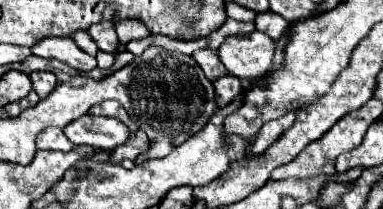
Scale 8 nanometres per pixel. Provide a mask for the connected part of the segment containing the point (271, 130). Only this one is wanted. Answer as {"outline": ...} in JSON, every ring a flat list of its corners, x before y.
{"outline":[[288,112,288,114,284,114,282,118,264,124,264,126,260,128,260,132,258,132,256,142,252,144,252,154,262,154,262,150,266,150,268,146,272,146,272,142,276,142,276,138,278,138,284,130,288,130,292,124,294,124,294,112]]}

